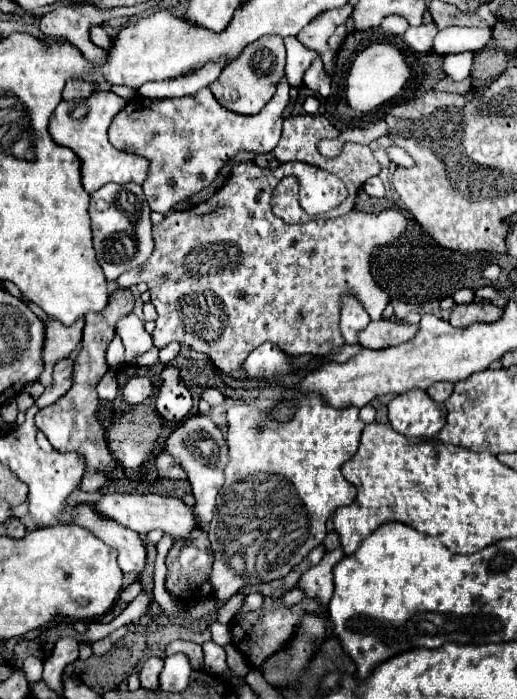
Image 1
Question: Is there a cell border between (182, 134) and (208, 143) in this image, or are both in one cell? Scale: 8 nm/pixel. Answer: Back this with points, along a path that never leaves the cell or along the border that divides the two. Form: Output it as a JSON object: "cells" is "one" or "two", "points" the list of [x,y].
{"cells":"one","points":[[196,139]]}

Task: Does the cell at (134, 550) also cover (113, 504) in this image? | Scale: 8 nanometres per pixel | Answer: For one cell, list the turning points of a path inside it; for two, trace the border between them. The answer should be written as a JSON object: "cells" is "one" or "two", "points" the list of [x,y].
{"cells":"two","points":[[90,504],[90,509],[96,515],[98,515],[99,518],[112,520],[114,523],[120,524],[122,527],[138,532],[143,537]]}

